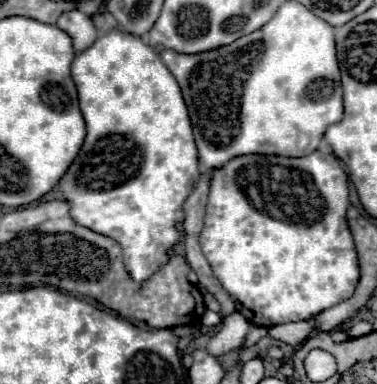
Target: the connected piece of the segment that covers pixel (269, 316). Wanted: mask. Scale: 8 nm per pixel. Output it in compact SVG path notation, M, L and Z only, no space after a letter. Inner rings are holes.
M315 150L301 158L287 158L287 156L263 156L263 154L245 154L231 158L223 168L215 168L211 176L211 190L207 200L207 216L203 234L199 238L201 250L215 274L215 278L221 282L221 286L227 290L227 294L237 302L237 310L255 326L275 326L275 324L287 324L297 320L309 320L311 316L317 316L319 312L337 306L339 302L351 298L357 282L359 282L359 266L357 266L357 254L355 244L347 226L347 212L349 206L349 188L347 188L347 174L339 164L339 158L335 154L323 154L321 150Z

